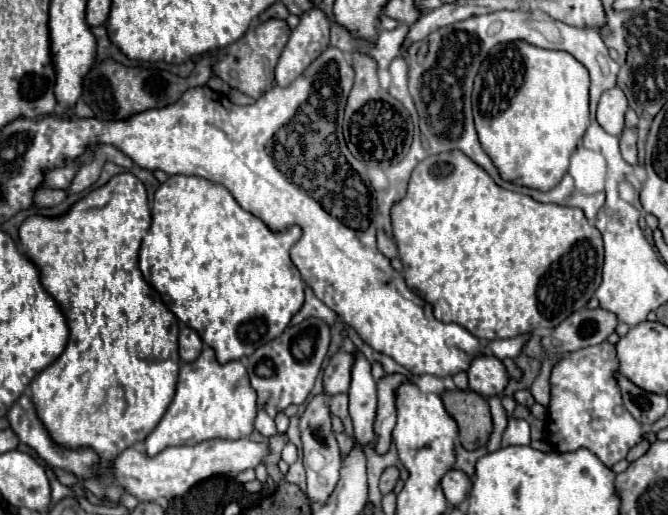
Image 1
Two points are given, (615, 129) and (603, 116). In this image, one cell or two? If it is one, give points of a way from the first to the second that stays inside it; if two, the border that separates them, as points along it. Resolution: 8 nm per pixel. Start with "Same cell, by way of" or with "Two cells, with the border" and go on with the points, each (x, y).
Same cell, by way of (609, 123)

